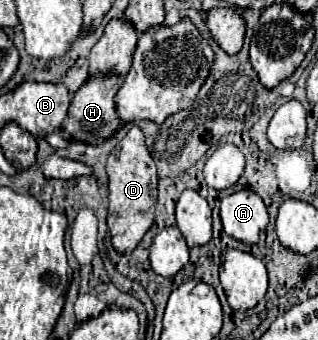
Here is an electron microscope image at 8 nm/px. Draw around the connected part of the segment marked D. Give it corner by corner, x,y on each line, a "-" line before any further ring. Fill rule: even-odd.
134,125
128,135
118,143
118,147
110,153
106,171
110,179
108,229
112,235
112,245
118,253
132,253
154,221
159,181
154,159
144,145
144,133
140,131
140,127

